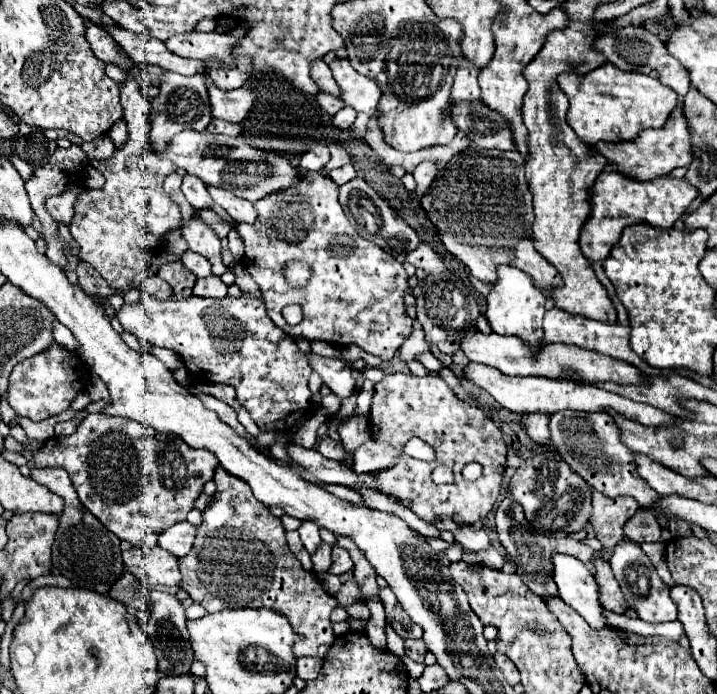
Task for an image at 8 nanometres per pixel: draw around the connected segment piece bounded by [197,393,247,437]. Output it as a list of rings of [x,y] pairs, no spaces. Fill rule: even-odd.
[[[197,393],[197,397],[205,403],[205,407],[209,407],[209,409],[213,409],[217,415],[219,415],[219,419],[223,421],[223,423],[227,423],[229,427],[233,427],[235,431],[246,437],[246,430],[241,423],[239,423],[239,419],[237,419],[237,413],[235,413],[235,409],[233,407],[229,407],[227,403],[223,403],[223,401],[219,401],[219,399],[215,399],[215,397],[209,397],[209,395],[203,395],[203,393]]]

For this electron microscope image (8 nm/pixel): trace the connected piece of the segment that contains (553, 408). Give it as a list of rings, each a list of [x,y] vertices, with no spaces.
[[[469,363],[463,369],[463,379],[471,381],[473,385],[485,389],[501,407],[515,411],[515,413],[557,413],[563,409],[573,409],[573,411],[605,411],[605,409],[613,409],[625,417],[629,417],[631,421],[643,423],[643,425],[651,425],[651,427],[659,427],[659,425],[669,425],[673,423],[671,415],[649,407],[647,403],[635,403],[631,399],[625,399],[621,395],[609,393],[605,389],[599,389],[595,385],[585,385],[585,383],[575,383],[575,381],[567,381],[567,379],[541,379],[539,375],[529,375],[529,377],[509,377],[503,375],[501,371],[493,369],[493,367],[485,367],[479,363]]]

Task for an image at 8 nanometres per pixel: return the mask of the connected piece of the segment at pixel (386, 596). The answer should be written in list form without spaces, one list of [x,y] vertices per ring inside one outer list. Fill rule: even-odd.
[[[389,587],[381,589],[379,591],[381,595],[381,601],[383,601],[383,607],[385,607],[385,613],[387,613],[387,623],[395,629],[395,633],[403,639],[421,639],[423,631],[419,625],[415,625],[409,615],[399,607],[393,591],[389,591]]]

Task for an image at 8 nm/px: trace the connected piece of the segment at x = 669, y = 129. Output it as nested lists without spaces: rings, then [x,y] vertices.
[[[677,107],[671,113],[663,129],[645,129],[633,141],[625,141],[625,143],[597,143],[593,147],[593,153],[601,153],[623,175],[643,181],[669,175],[675,167],[687,167],[693,157],[691,157],[691,141],[689,141],[689,129],[683,115],[683,107]]]

